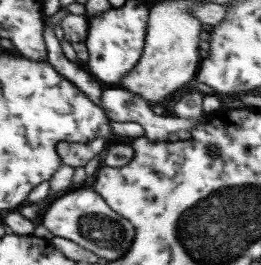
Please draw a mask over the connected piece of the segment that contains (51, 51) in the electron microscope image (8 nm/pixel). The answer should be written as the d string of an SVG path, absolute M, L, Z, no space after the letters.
M50 16L43 17L43 39L46 47L46 62L54 67L58 74L71 82L94 106L101 106L102 84L97 81L90 71L81 65L70 62L60 50L60 43L54 36L53 29L48 27Z

